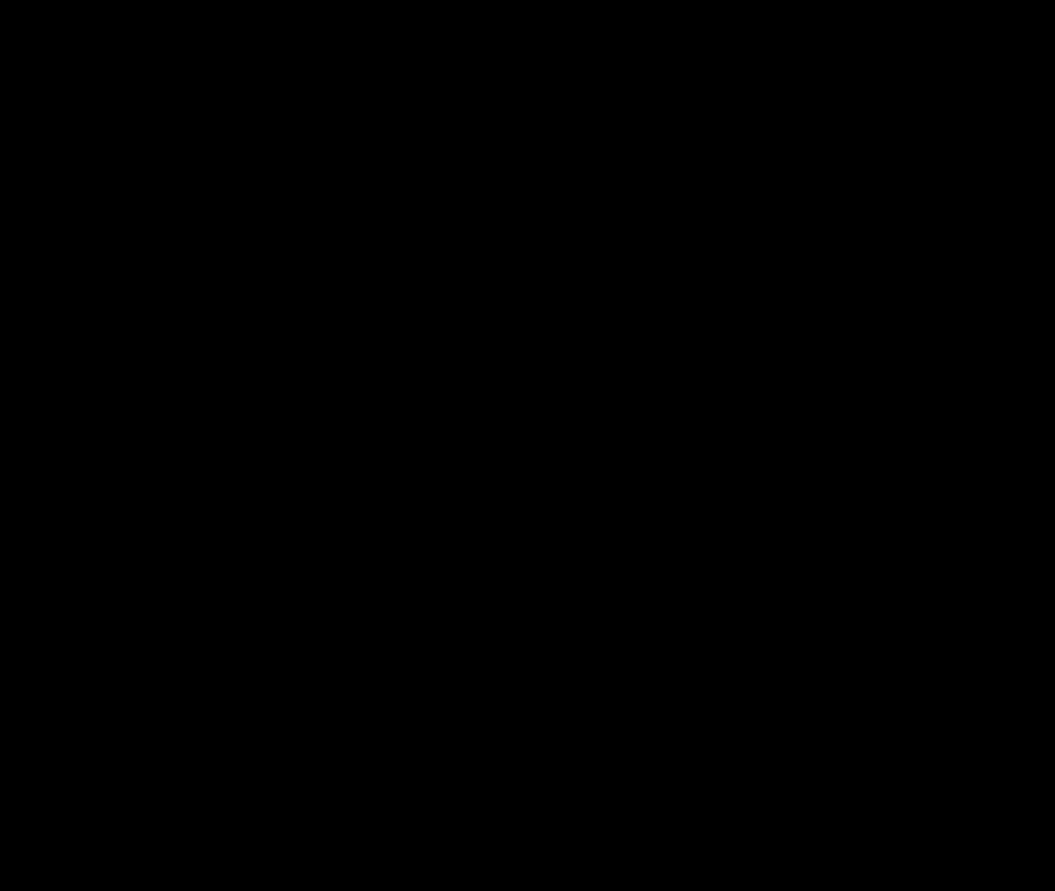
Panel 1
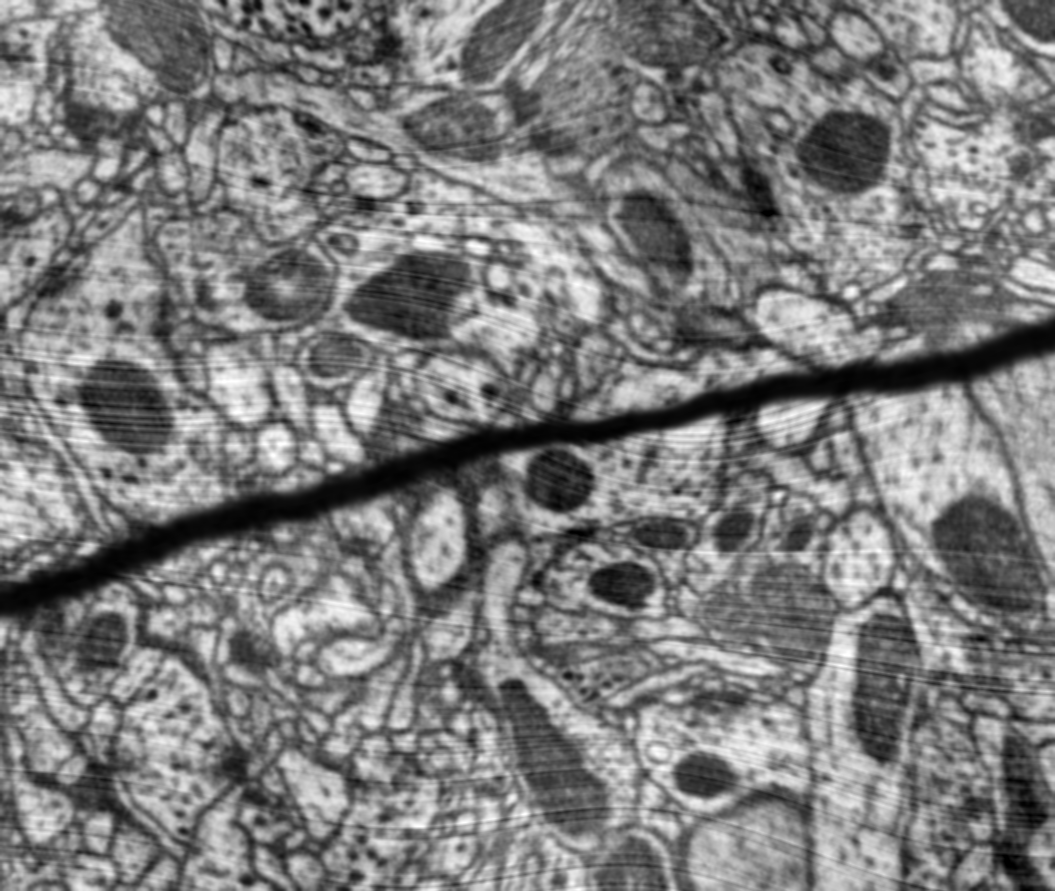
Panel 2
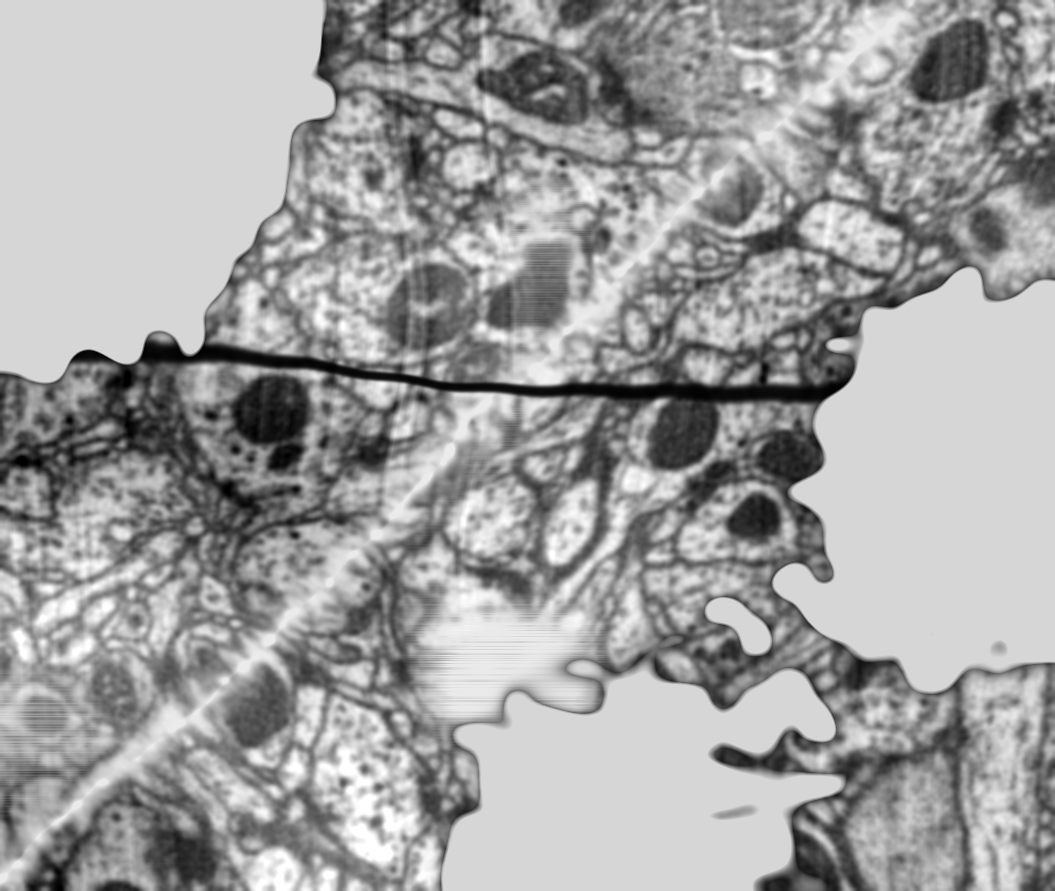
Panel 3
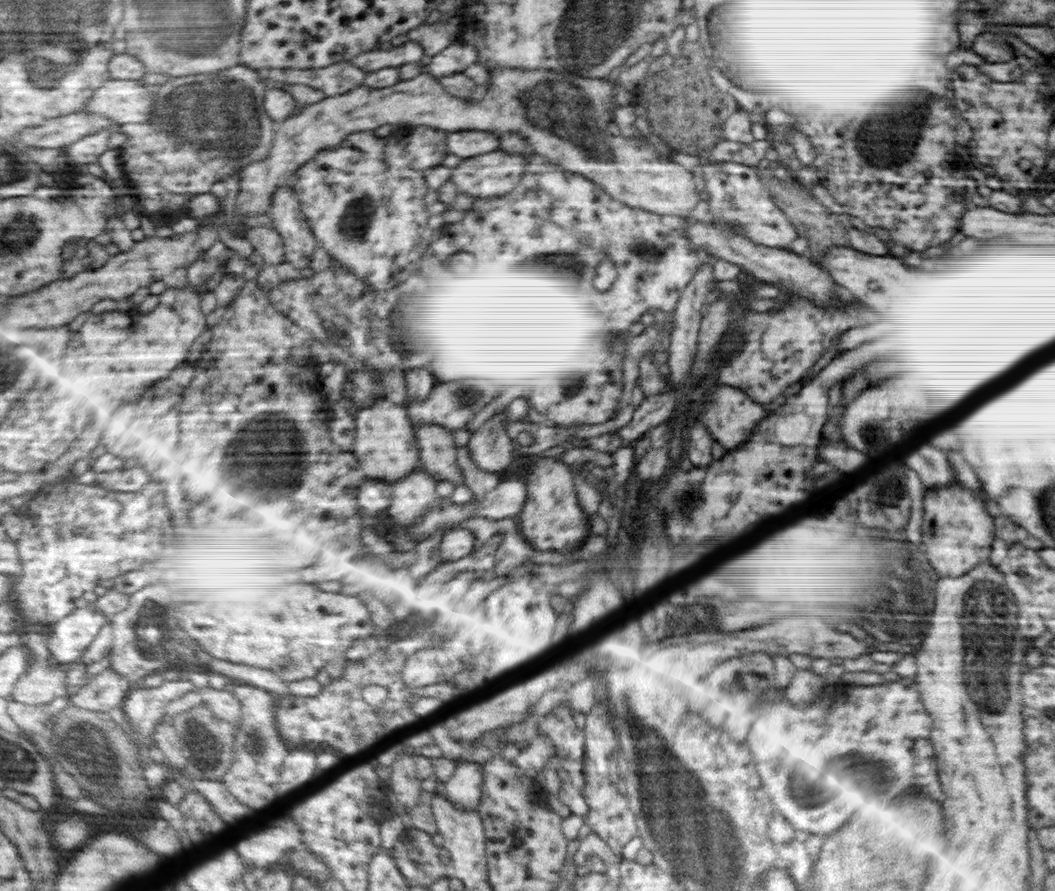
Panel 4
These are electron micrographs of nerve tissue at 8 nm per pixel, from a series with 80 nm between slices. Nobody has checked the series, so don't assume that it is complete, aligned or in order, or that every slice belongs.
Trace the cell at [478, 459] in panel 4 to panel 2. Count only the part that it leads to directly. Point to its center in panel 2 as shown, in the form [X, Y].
[365, 404]

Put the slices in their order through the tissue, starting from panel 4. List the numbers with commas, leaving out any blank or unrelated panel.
4, 2, 3

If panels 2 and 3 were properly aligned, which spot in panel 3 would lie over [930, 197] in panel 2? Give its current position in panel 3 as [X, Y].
[1023, 92]

